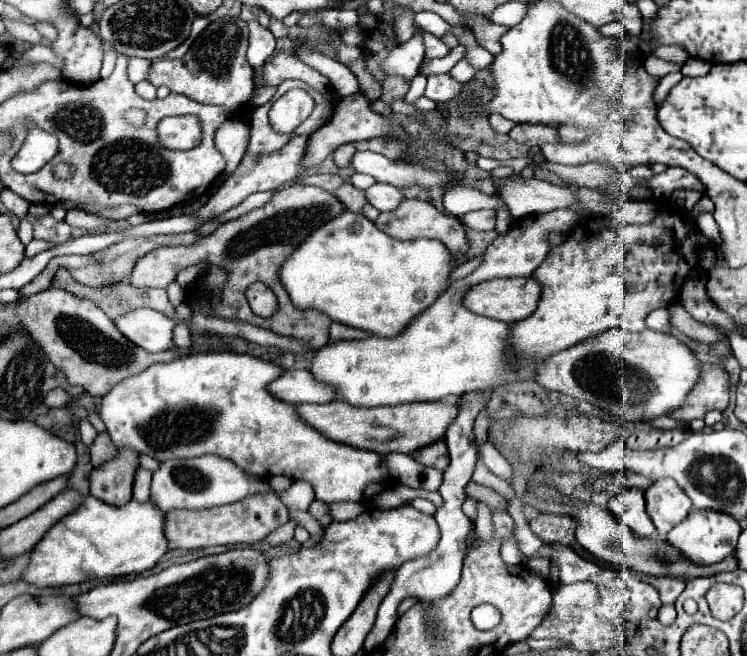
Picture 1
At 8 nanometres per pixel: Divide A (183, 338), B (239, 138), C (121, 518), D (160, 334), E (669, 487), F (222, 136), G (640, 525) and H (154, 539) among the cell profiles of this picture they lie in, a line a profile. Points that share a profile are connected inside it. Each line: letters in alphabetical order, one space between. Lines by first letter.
A
B F
C H
D
E
G

